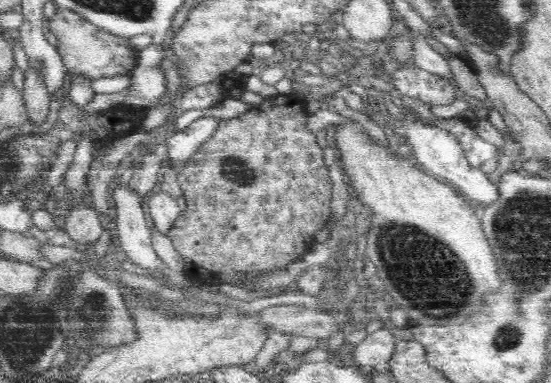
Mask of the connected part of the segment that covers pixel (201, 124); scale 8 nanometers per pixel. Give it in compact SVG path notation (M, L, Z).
M200 118L187 126L183 131L174 132L167 138L168 166L177 171L183 168L186 160L198 150L198 147L217 129L222 118Z

